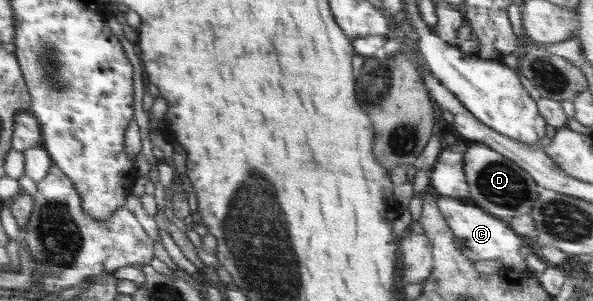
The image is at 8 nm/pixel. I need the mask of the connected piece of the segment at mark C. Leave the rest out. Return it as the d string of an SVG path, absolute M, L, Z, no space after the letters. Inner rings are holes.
M440 196L438 198L439 210L446 218L450 226L451 234L458 244L459 250L471 260L499 260L506 268L523 272L530 270L536 277L540 277L546 268L546 264L539 254L533 249L529 254L523 255L519 250L521 246L530 246L528 238L524 234L517 234L511 226L510 221L504 221L503 218L497 218L491 211L485 211L473 202L466 200L457 200L455 198Z

